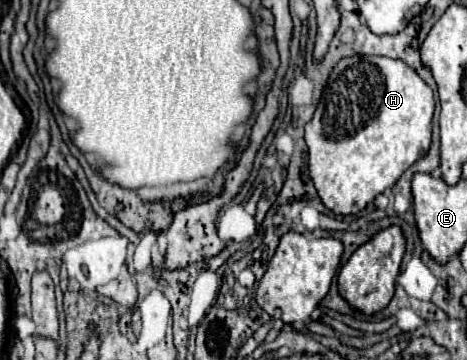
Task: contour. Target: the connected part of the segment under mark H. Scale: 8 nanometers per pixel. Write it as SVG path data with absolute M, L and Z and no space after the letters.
M352 56L340 60L322 92L312 120L306 124L308 170L322 204L334 214L358 214L378 194L394 186L406 168L430 148L434 114L432 88L404 62L384 56Z

